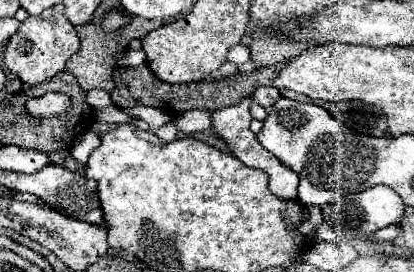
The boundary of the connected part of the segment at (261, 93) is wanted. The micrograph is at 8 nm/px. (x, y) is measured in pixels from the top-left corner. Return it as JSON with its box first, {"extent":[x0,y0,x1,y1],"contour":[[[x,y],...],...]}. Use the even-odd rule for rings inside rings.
{"extent":[253,87,281,109],"contour":[[[257,87],[257,89],[253,91],[253,99],[255,99],[259,105],[263,105],[265,109],[269,109],[279,97],[281,97],[281,93],[279,93],[275,87]]]}

